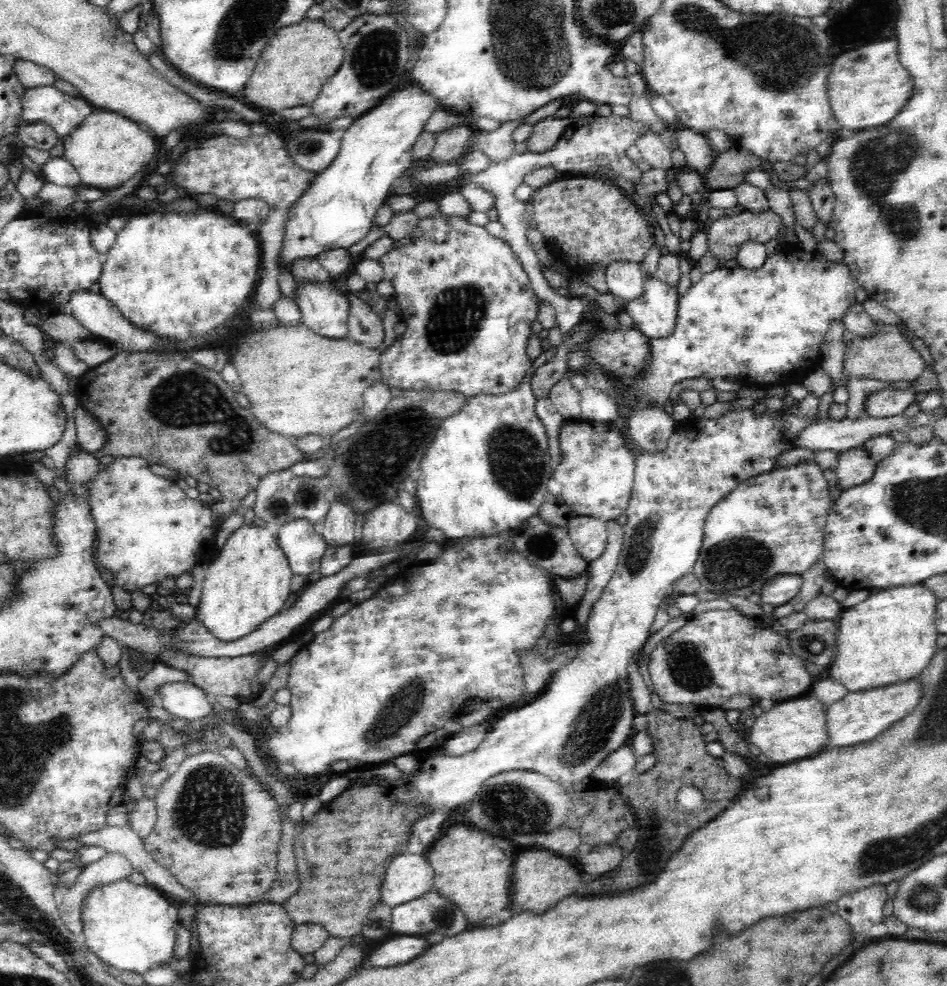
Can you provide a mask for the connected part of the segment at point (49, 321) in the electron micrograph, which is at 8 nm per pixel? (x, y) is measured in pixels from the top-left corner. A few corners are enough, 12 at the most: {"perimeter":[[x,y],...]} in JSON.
{"perimeter":[[56,313],[42,322],[58,343],[92,339],[74,316]]}

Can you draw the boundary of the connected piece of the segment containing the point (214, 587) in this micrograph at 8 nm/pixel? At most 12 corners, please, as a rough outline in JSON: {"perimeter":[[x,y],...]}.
{"perimeter":[[243,523],[210,561],[195,620],[238,640],[284,608],[277,531]]}

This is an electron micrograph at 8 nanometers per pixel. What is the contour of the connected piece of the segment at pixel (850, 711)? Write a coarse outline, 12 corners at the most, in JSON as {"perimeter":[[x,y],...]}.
{"perimeter":[[914,679],[825,709],[826,744],[876,738],[916,704]]}

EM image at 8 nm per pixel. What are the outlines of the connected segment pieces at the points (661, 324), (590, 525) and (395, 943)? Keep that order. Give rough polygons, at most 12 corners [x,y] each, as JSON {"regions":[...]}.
{"regions":[[[646,280],[625,312],[646,337],[676,325],[678,284]],[[575,514],[567,527],[578,554],[600,558],[605,521]],[[420,936],[374,942],[368,960],[378,968],[406,964],[431,943]]]}

